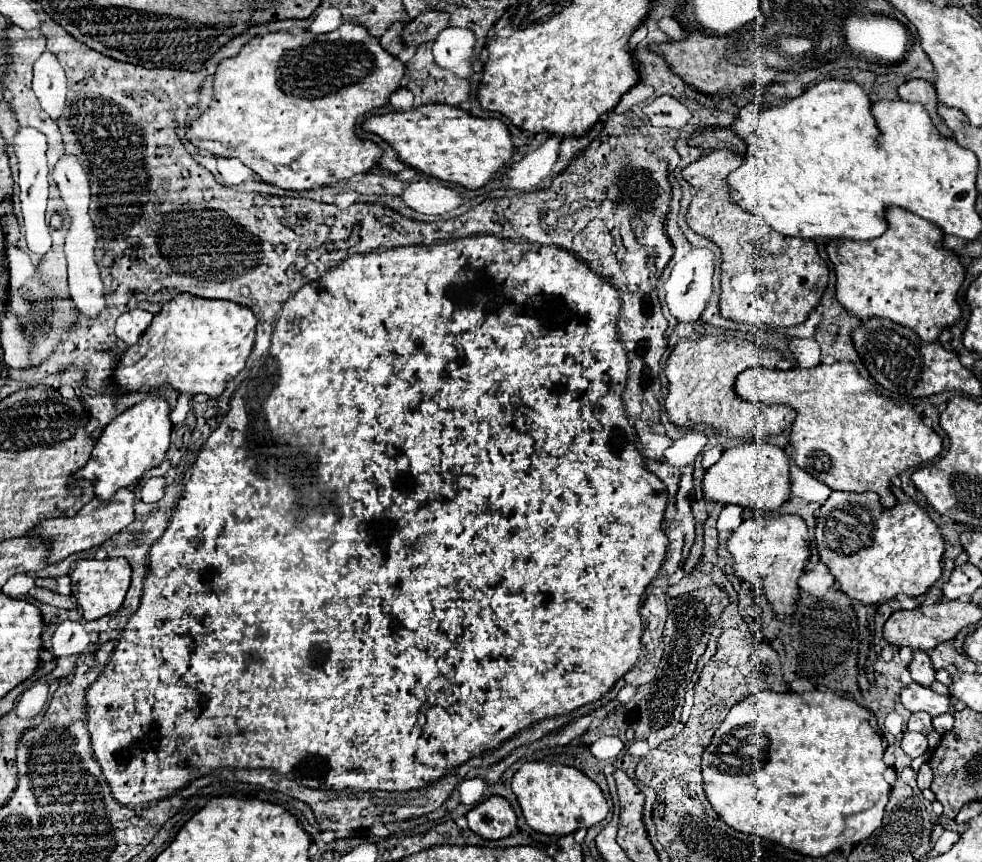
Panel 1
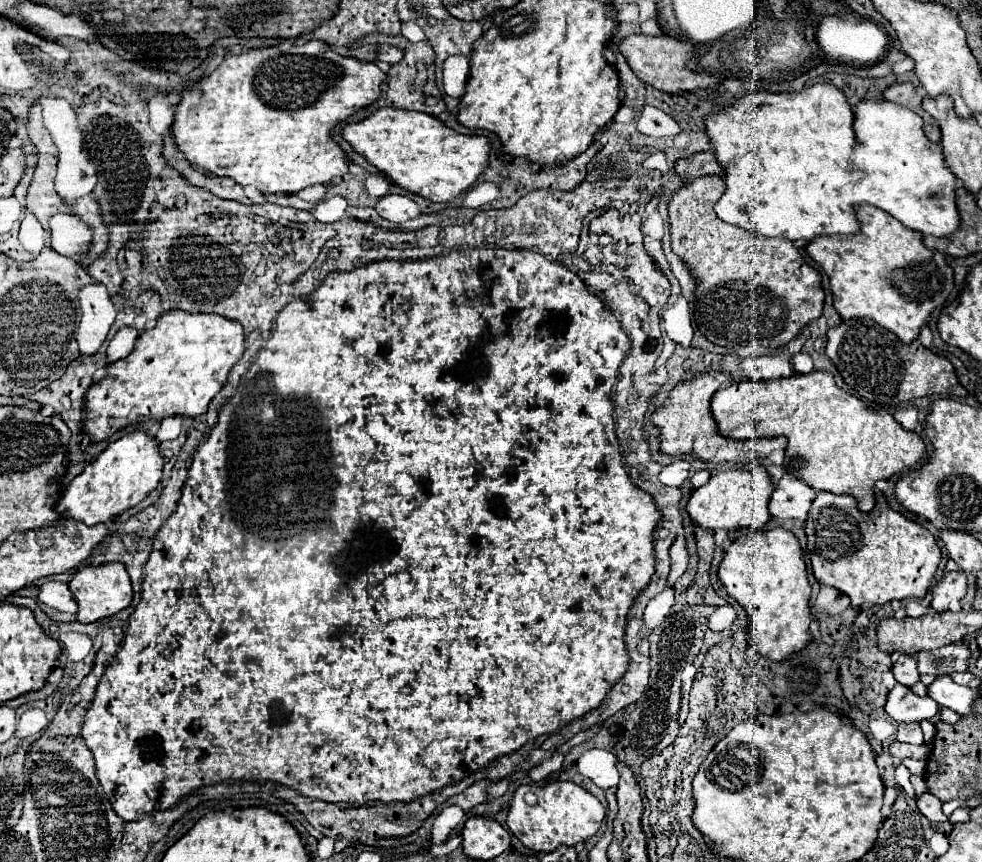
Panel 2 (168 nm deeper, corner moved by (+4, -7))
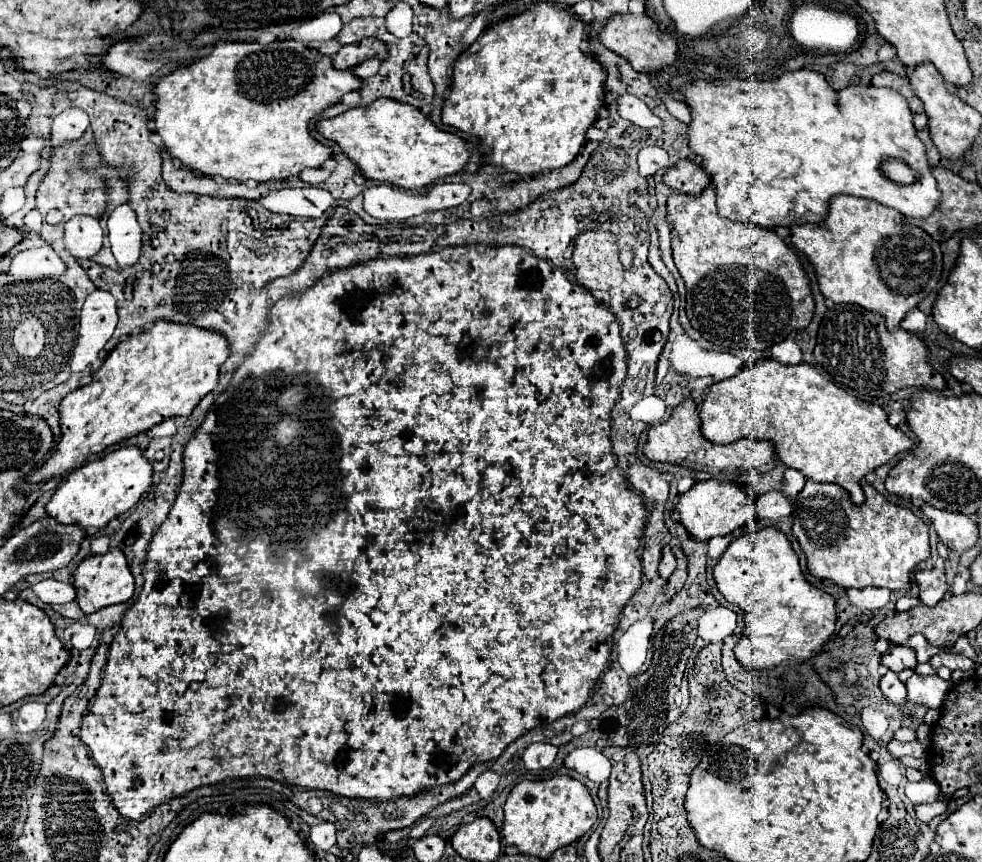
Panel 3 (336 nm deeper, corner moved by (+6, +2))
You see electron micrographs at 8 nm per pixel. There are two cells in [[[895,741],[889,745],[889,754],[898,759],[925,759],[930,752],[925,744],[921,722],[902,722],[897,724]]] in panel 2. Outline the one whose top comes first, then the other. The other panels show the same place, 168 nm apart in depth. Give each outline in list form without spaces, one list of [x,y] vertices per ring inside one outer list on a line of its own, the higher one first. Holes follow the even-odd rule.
[[[902,722],[897,724],[897,734],[894,739],[916,745],[925,744],[921,722]]]
[[[897,740],[889,745],[889,749],[889,754],[901,760],[907,759],[907,757],[916,760],[927,760],[928,753],[930,752],[927,744],[916,745]]]

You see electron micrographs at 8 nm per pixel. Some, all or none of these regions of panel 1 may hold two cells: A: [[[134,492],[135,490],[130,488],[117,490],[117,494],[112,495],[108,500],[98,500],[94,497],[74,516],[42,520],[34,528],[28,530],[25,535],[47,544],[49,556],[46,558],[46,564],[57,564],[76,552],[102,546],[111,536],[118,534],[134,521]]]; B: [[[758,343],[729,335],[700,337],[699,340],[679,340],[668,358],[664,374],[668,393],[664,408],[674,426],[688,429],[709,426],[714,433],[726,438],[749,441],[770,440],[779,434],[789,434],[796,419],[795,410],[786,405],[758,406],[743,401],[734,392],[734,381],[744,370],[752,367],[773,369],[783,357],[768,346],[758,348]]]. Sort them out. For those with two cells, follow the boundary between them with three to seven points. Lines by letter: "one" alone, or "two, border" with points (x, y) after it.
A: one
B: one

